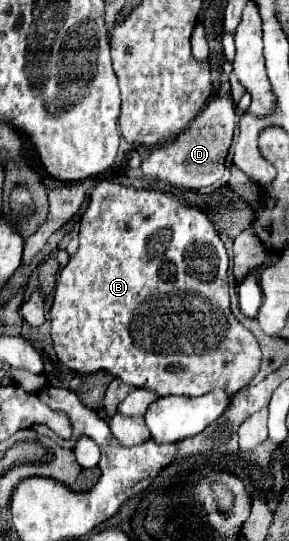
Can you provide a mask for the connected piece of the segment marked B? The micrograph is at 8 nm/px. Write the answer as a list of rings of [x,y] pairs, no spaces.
[[[102,181],[96,185],[96,189],[90,195],[88,209],[80,217],[80,247],[74,257],[70,257],[68,265],[60,271],[58,275],[58,285],[54,291],[54,305],[50,309],[50,321],[52,321],[52,341],[54,341],[54,351],[66,367],[80,371],[80,373],[92,373],[96,369],[106,369],[114,377],[122,379],[126,385],[154,391],[160,397],[166,395],[188,395],[188,397],[198,397],[206,395],[212,389],[224,389],[226,395],[234,397],[242,387],[248,387],[252,379],[256,377],[260,363],[262,363],[262,351],[258,347],[256,337],[252,331],[248,331],[230,311],[230,295],[228,295],[228,253],[224,243],[220,241],[216,229],[208,221],[204,213],[198,209],[184,205],[170,195],[162,191],[152,191],[152,189],[134,189],[134,187],[124,187],[118,183]]]

